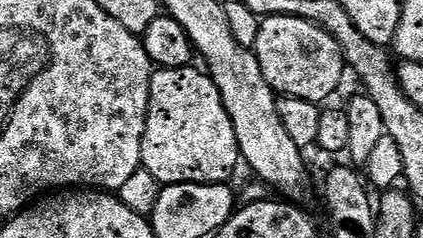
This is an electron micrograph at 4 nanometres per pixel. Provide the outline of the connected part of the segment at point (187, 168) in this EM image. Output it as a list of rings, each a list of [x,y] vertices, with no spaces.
[[[196,66],[180,67],[179,69],[167,69],[166,67],[154,70],[151,81],[151,93],[149,94],[149,112],[145,122],[145,132],[143,133],[143,149],[141,150],[141,167],[151,173],[158,183],[168,185],[171,183],[225,183],[228,175],[236,169],[237,163],[242,162],[241,150],[235,137],[235,129],[227,109],[223,105],[223,97],[215,85],[215,81],[204,70],[196,71]]]

